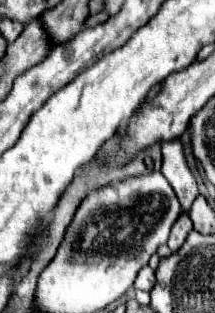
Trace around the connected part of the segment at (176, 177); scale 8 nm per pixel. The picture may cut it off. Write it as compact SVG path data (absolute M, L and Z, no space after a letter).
M180 138L162 142L162 170L160 172L166 176L166 180L174 188L174 192L182 204L182 210L188 212L194 198L198 196L198 184L186 164L184 146L182 146Z

